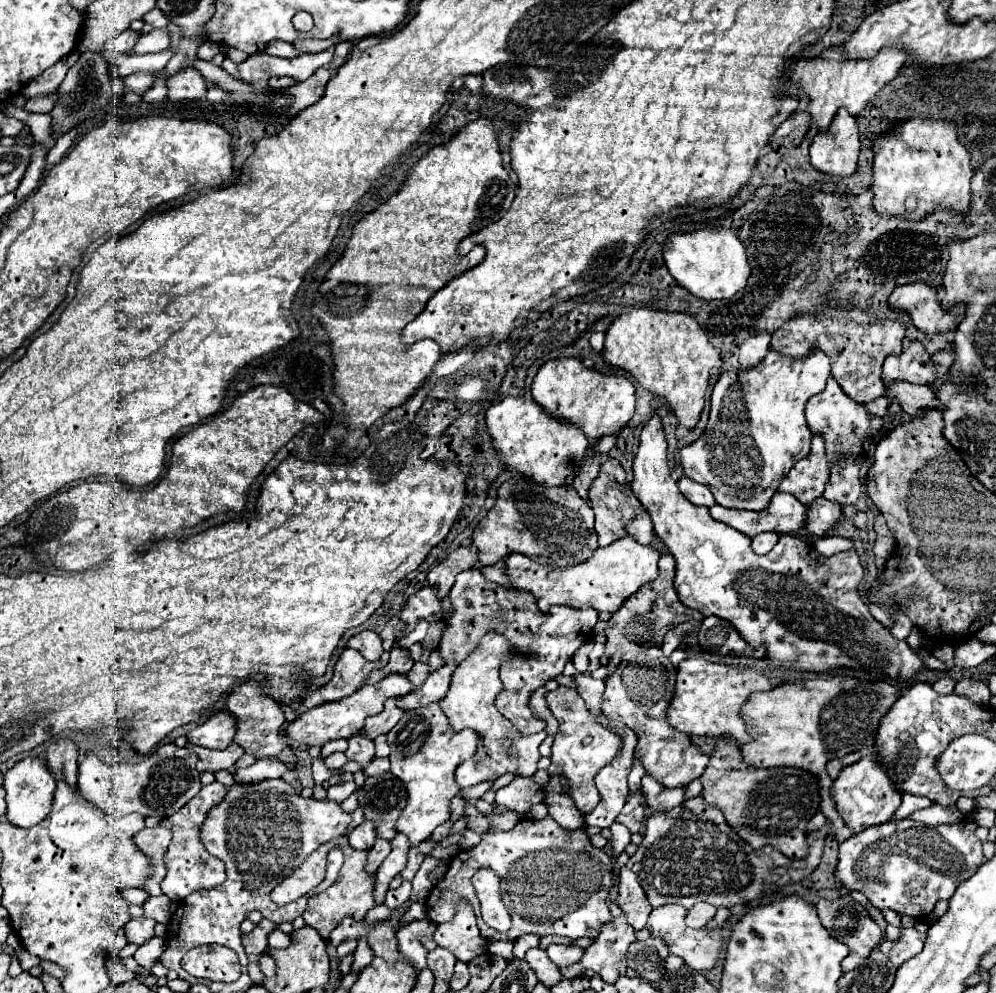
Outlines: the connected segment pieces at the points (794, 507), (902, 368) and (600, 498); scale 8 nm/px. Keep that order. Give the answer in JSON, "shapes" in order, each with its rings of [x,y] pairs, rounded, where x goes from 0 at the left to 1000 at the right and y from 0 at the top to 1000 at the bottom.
{"shapes":[[[[778,497],[774,502],[770,514],[764,516],[748,516],[748,514],[734,514],[726,510],[714,510],[714,520],[730,530],[736,530],[744,538],[756,542],[764,536],[780,536],[780,538],[798,538],[806,532],[810,510],[806,510],[794,497]]],[[[923,342],[913,344],[905,356],[891,359],[887,367],[887,385],[909,383],[917,387],[937,387],[941,381],[941,369],[935,356]]],[[[611,461],[603,467],[601,479],[591,491],[591,508],[597,516],[597,536],[601,540],[601,550],[609,550],[626,540],[636,540],[642,548],[652,548],[658,542],[654,522],[644,506],[634,497],[634,487],[628,479],[630,477],[623,467],[617,461]]]]}

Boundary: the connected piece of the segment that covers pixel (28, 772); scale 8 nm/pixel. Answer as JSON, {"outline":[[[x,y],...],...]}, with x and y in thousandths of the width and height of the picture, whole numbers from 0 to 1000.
{"outline":[[[29,761],[19,765],[11,775],[7,775],[3,788],[3,794],[7,796],[7,826],[15,828],[15,832],[21,834],[31,834],[39,830],[51,818],[55,792],[55,781],[51,779],[51,775],[47,775],[45,763]]]}

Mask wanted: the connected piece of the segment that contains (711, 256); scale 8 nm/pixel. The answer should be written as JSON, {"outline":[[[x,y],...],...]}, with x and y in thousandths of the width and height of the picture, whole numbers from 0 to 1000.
{"outline":[[[704,230],[696,234],[678,234],[666,246],[668,268],[682,288],[706,302],[734,300],[750,286],[754,270],[750,266],[748,250],[736,230]]]}

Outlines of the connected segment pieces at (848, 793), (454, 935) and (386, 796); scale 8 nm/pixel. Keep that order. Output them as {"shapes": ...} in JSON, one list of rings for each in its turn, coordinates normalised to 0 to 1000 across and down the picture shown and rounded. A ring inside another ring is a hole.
{"shapes":[[[[874,757],[874,759],[866,761],[862,767],[848,771],[844,775],[842,783],[836,788],[834,802],[840,810],[840,818],[844,820],[846,828],[856,838],[864,838],[872,832],[893,828],[893,824],[899,820],[899,816],[905,810],[905,798],[899,796],[895,781],[891,779],[889,771],[881,765],[881,757]]],[[[469,908],[461,910],[459,922],[455,926],[439,933],[435,947],[439,953],[451,957],[459,967],[465,969],[471,969],[491,955],[491,947],[483,943],[477,920]]],[[[393,777],[374,781],[360,796],[360,812],[366,814],[366,824],[377,828],[379,840],[395,846],[399,840],[397,828],[405,812],[409,812],[409,796]]]]}

